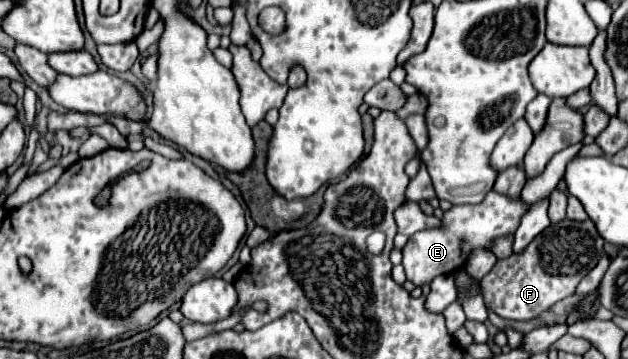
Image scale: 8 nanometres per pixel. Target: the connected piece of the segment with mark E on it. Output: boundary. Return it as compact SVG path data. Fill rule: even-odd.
M493 189L479 205L453 205L443 213L441 227L423 229L409 237L407 245L403 247L403 267L407 279L419 287L423 283L431 283L437 275L451 275L463 269L465 261L475 249L491 251L495 239L513 235L521 223L521 215L525 215L527 209L529 205L523 203L521 197L505 197Z

